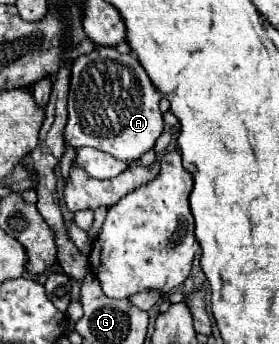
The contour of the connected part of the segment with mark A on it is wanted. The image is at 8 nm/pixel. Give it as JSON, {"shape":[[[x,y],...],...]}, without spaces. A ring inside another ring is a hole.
{"shape":[[[96,47],[70,65],[66,141],[80,147],[96,147],[120,161],[138,161],[154,147],[164,129],[160,103],[162,95],[148,79],[134,53],[118,53],[114,47]]]}

